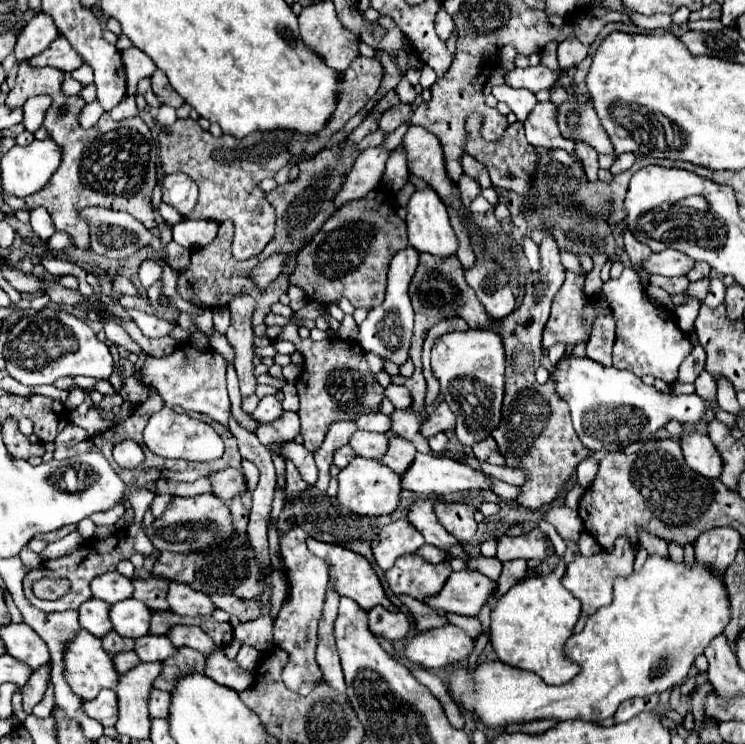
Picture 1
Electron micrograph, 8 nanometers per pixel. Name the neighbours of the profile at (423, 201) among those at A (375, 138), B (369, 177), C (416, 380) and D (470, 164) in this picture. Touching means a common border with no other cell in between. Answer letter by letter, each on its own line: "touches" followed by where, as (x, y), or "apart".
A: apart
B: apart
C: touches (437, 255)
D: apart

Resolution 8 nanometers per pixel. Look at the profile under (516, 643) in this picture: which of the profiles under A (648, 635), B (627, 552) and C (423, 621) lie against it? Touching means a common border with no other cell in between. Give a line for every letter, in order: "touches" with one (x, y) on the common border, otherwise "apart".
A: touches (540, 675)
B: touches (571, 594)
C: apart

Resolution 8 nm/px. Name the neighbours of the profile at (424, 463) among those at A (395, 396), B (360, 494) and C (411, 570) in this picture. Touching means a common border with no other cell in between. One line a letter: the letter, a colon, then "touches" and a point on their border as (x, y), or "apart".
A: apart
B: touches (399, 483)
C: apart

